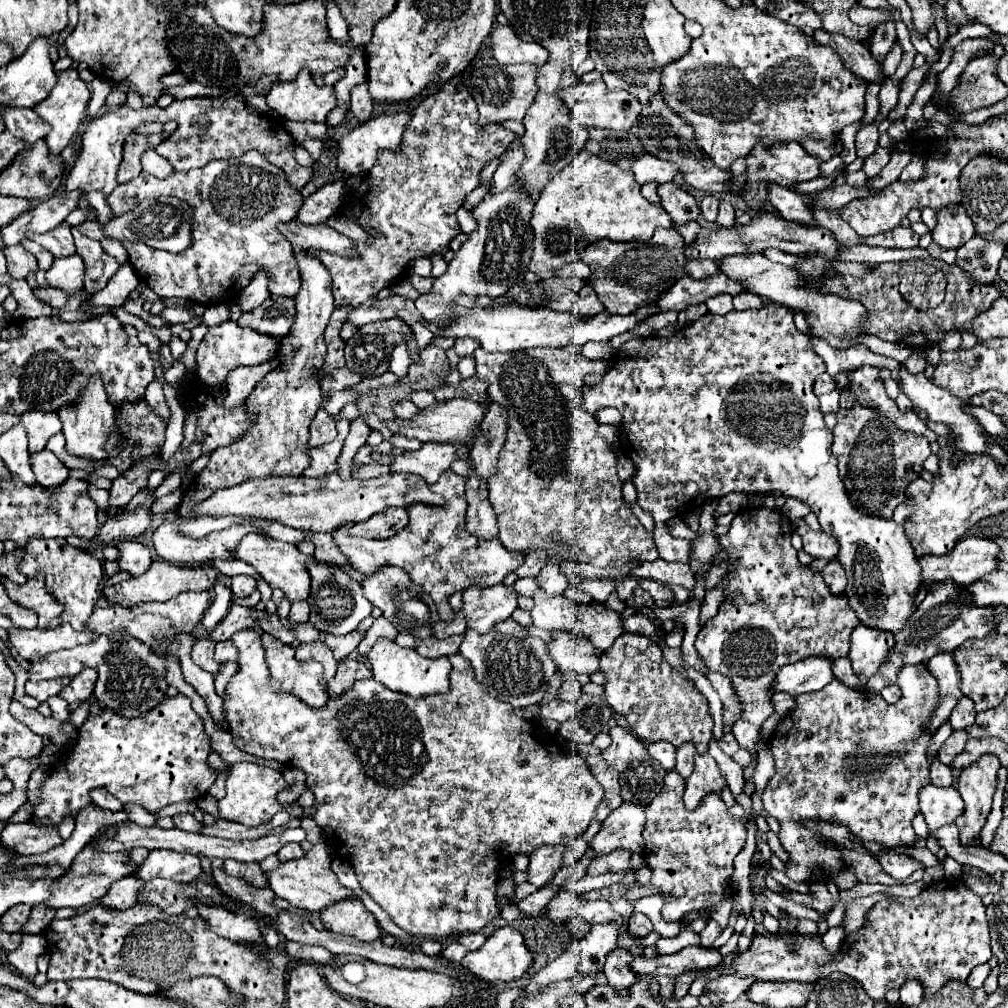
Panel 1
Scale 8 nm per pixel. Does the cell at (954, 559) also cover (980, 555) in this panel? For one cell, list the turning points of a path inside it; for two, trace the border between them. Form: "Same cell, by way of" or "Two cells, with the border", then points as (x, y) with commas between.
Same cell, by way of (967, 559)

